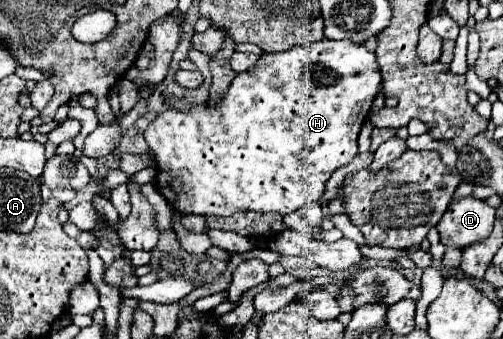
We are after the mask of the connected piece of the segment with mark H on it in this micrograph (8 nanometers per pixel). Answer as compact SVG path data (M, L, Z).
M325 38L315 44L295 46L287 52L263 54L249 72L235 76L227 96L215 108L199 106L199 108L191 108L187 112L167 110L149 124L149 128L145 130L145 140L157 158L157 188L161 190L161 194L169 202L169 206L181 214L225 216L225 218L235 212L247 212L247 210L291 214L291 212L299 210L303 204L307 204L309 200L321 200L323 192L325 192L325 182L331 178L331 174L337 168L345 166L357 154L357 136L361 132L361 126L369 120L371 104L379 92L379 86L381 86L381 72L379 72L375 54L369 52L363 44L351 44L351 40L327 40Z

